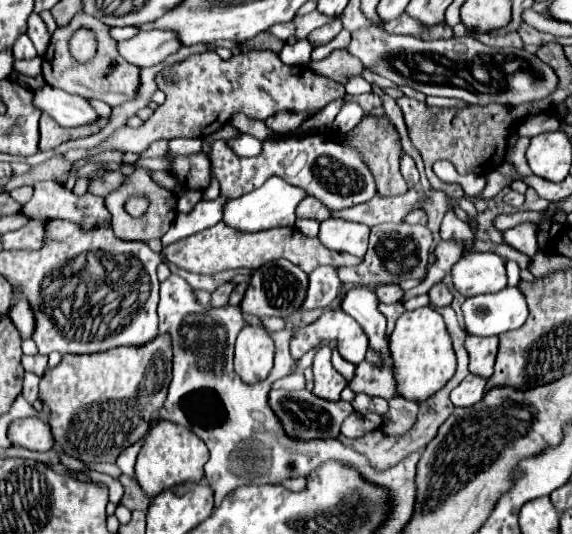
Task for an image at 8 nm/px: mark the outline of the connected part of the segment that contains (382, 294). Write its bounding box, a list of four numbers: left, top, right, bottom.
[375,284,403,304]

